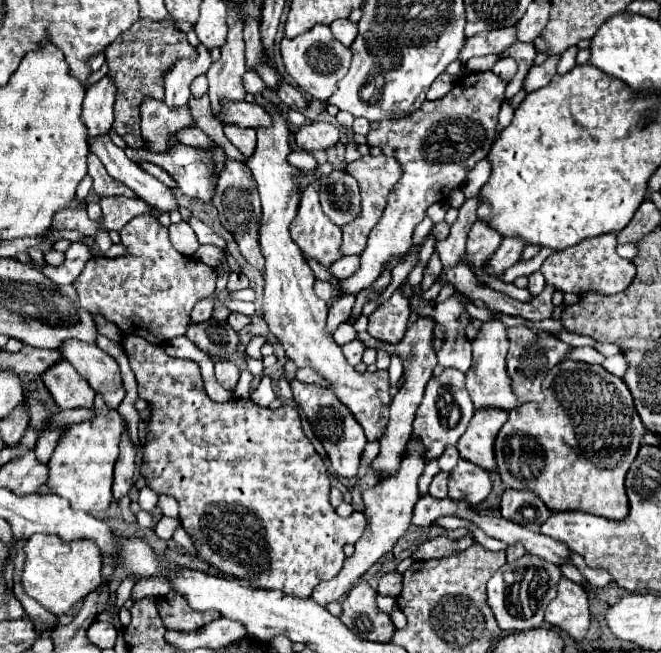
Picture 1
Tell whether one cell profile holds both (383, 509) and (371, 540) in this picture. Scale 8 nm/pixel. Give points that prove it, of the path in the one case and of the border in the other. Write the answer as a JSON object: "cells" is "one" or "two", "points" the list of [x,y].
{"cells":"one","points":[[381,525]]}

